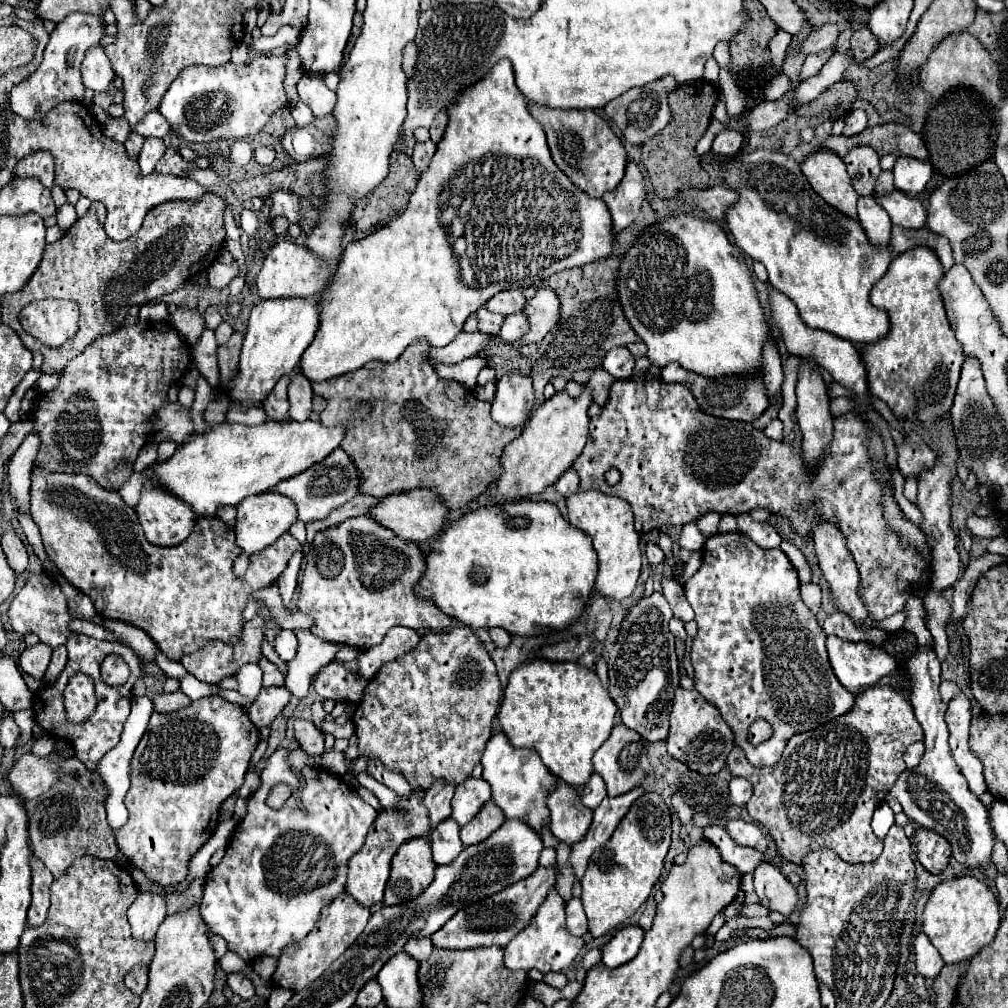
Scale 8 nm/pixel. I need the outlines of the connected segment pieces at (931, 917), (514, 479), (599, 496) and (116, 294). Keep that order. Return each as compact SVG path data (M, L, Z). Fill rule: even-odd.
M965 875L939 883L923 911L923 933L935 945L945 963L961 963L989 945L999 929L999 901L979 879Z
M589 385L583 387L579 397L571 397L567 391L555 393L551 399L541 403L525 423L523 433L513 439L503 453L501 477L489 487L495 501L501 505L509 499L525 499L529 495L543 493L553 485L561 473L565 473L573 461L581 455L589 437L589 415L587 409L593 405L593 393Z
M577 491L567 497L569 523L585 531L593 539L593 549L599 557L599 573L595 579L595 591L607 599L625 599L633 593L641 573L641 549L639 533L633 527L633 511L629 503L619 497L609 497L601 491Z
M207 193L199 203L169 201L157 205L147 213L141 229L125 241L107 237L103 229L105 213L105 205L93 201L89 211L79 217L59 241L45 247L43 261L29 283L21 291L1 297L3 323L17 331L27 349L43 353L41 373L61 373L61 369L83 353L91 341L117 331L133 305L161 299L177 291L189 277L205 273L211 263L215 263L225 239L223 201L213 193ZM35 299L63 299L79 305L79 329L73 339L51 349L23 331L19 311Z

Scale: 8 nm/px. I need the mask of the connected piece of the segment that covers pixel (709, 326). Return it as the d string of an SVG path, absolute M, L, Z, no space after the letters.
M681 213L647 227L623 257L617 289L625 317L647 343L647 357L653 365L665 367L669 361L677 361L683 369L713 379L723 375L751 377L763 373L763 345L771 335L769 323L741 251L729 243L717 223Z

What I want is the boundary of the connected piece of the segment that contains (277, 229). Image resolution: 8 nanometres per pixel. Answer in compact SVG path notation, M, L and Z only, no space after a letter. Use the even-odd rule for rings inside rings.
M277 215L277 217L271 219L271 229L273 229L275 237L283 237L283 235L287 235L289 225L291 225L291 221L289 221L287 217L283 217L283 215Z

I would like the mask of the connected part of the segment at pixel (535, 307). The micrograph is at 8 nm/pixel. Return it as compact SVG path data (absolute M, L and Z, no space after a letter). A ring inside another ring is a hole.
M539 287L535 297L529 299L523 309L523 313L527 315L527 319L531 323L531 329L519 343L515 343L515 347L539 343L557 325L559 311L561 311L559 305L561 305L561 301L553 289Z

